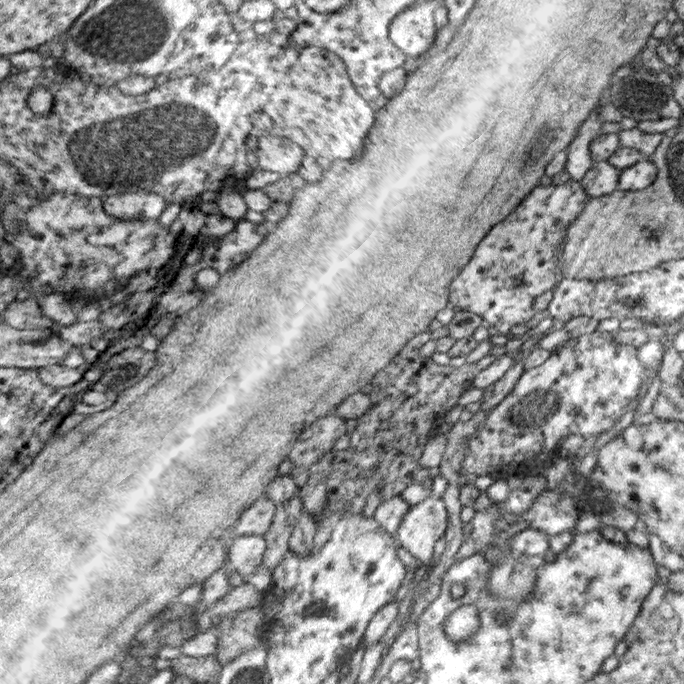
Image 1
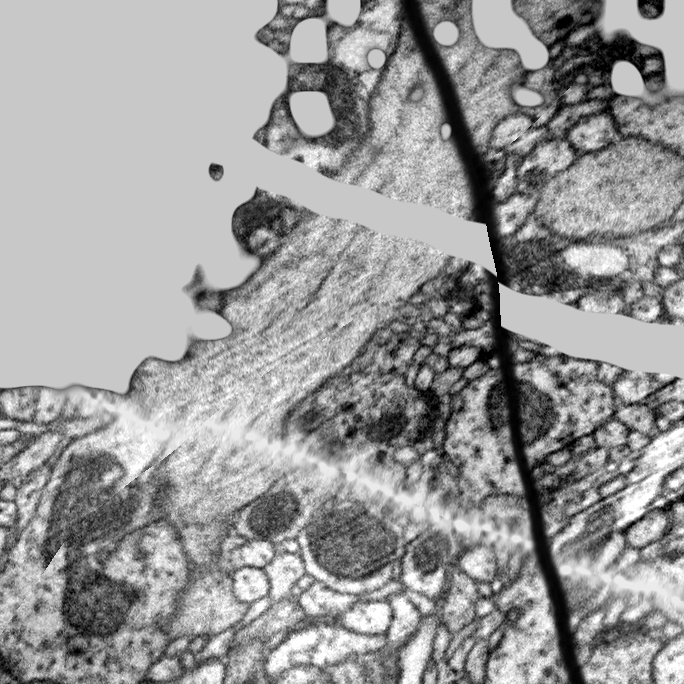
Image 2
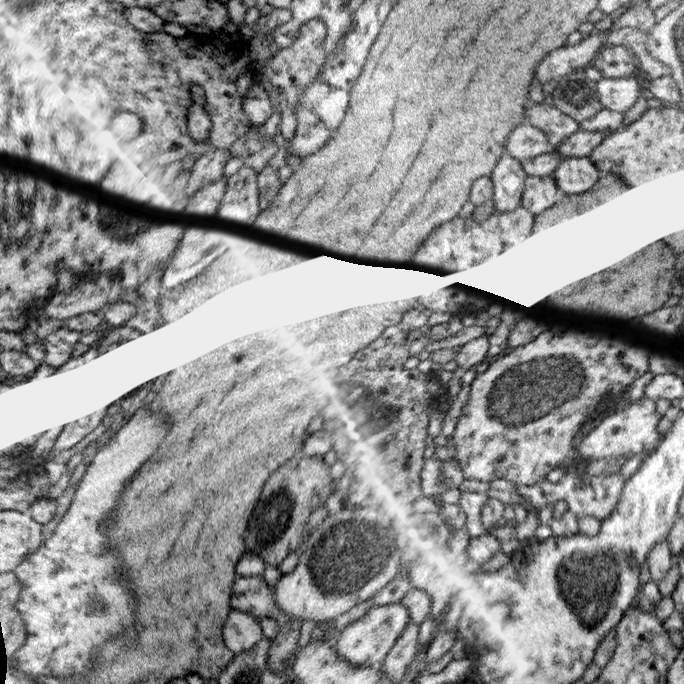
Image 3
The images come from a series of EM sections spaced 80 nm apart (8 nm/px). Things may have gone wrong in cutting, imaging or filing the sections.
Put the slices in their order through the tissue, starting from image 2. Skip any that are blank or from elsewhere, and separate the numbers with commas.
2, 3, 1

